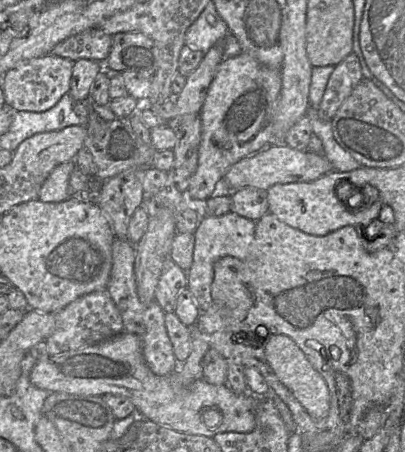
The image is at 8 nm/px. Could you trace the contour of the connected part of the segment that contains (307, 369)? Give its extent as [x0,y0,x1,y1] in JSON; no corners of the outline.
[265,335,330,419]

